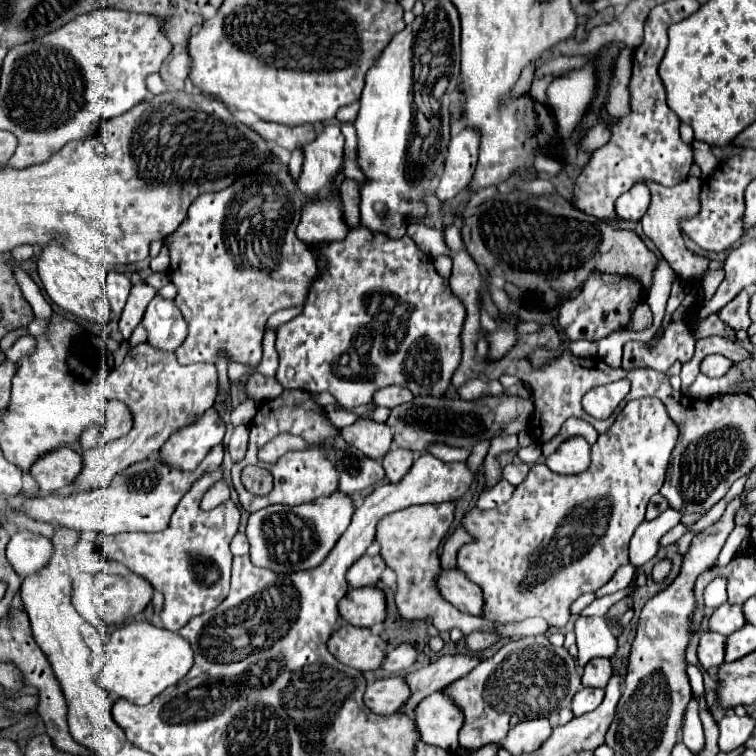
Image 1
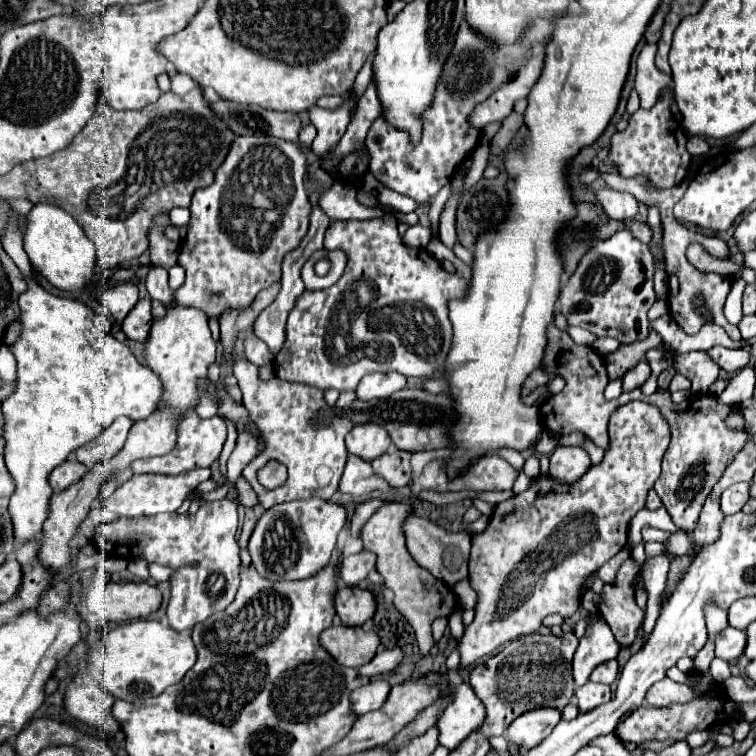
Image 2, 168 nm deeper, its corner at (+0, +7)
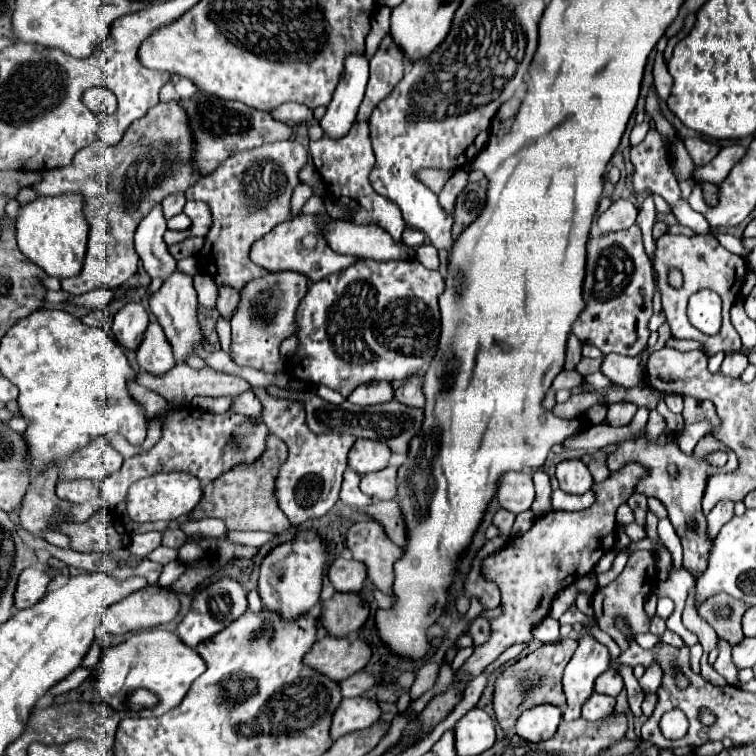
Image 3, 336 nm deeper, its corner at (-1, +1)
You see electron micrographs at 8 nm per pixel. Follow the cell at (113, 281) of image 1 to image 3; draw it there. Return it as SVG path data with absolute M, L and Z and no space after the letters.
M127 303L113 317L111 329L115 333L115 339L123 347L135 349L141 341L141 335L145 331L147 323L149 323L149 315L147 315L145 307L141 303Z

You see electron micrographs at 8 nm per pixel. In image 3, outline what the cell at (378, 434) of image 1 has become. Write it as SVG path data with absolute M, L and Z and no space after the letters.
M357 439L349 451L349 465L359 475L373 473L387 467L391 451L385 443L373 439Z

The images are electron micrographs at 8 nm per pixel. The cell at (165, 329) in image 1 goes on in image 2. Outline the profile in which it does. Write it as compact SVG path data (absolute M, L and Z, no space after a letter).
M154 265L146 275L146 289L152 299L160 299L162 303L172 301L172 289L168 287L168 271L160 265Z

